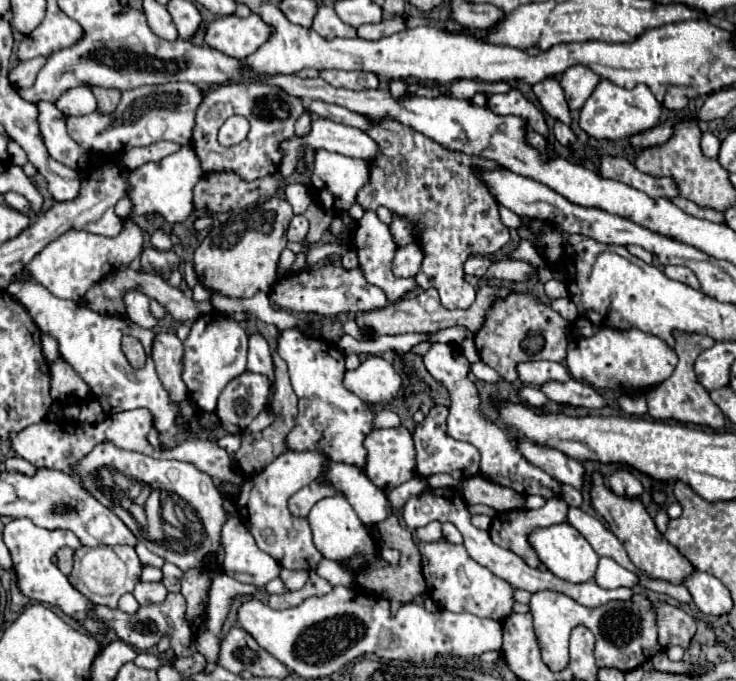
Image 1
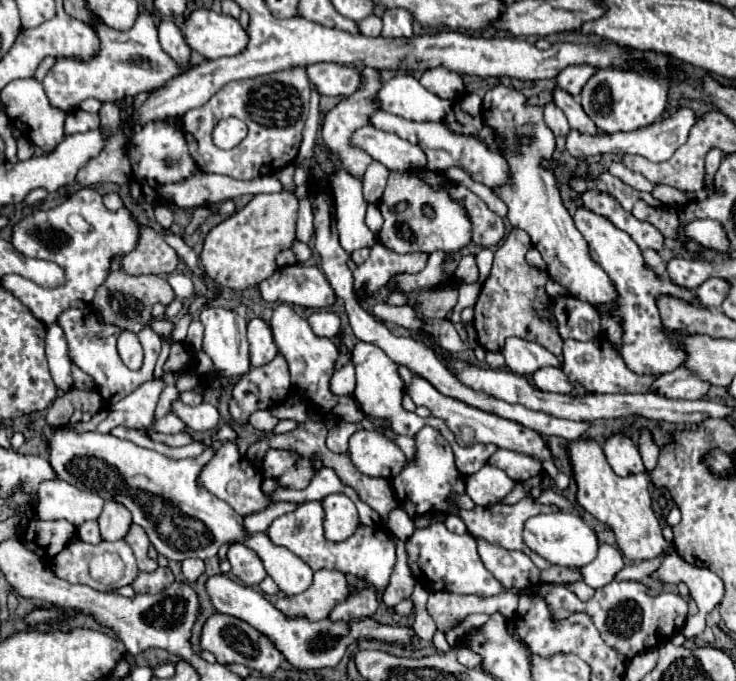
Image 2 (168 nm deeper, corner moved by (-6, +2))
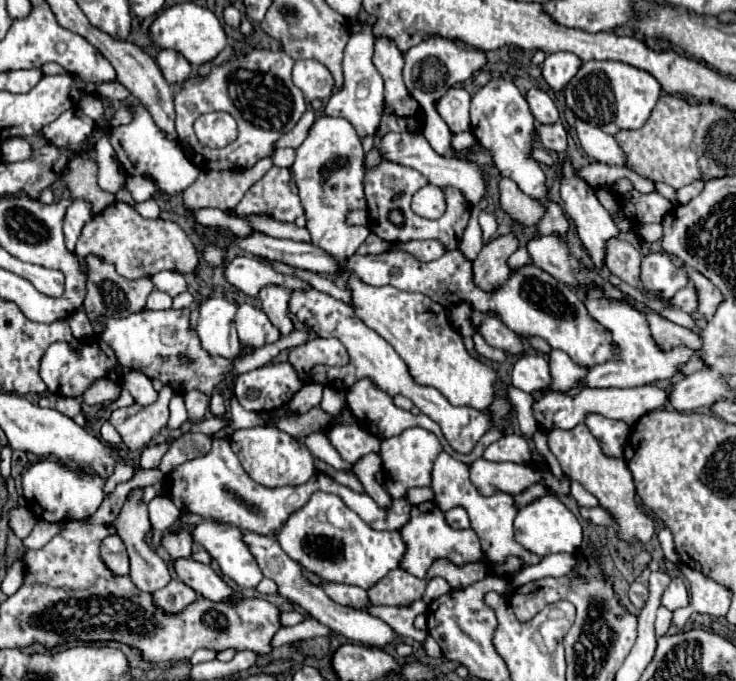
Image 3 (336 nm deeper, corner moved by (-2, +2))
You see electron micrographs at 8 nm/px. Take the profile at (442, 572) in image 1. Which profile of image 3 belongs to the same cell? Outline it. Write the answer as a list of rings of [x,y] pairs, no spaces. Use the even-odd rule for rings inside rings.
[[[434,500],[430,502],[422,502],[422,504],[416,504],[412,506],[410,510],[410,520],[400,528],[402,536],[404,536],[404,542],[408,546],[400,566],[422,578],[426,574],[426,570],[430,568],[430,564],[438,558],[448,558],[450,562],[454,564],[466,564],[466,562],[476,562],[482,558],[482,550],[480,550],[480,542],[478,542],[478,536],[472,528],[466,528],[466,530],[454,530],[446,524],[446,518],[444,518],[444,512],[438,508],[438,504]]]

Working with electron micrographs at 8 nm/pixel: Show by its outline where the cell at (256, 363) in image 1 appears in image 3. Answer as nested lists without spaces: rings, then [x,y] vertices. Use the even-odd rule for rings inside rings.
[[[240,304],[234,322],[240,342],[252,348],[262,348],[280,338],[280,332],[278,328],[274,328],[270,318],[252,304]]]

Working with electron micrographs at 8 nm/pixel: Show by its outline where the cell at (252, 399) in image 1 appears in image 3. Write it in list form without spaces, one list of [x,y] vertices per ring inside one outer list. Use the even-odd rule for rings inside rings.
[[[270,362],[252,372],[240,374],[234,382],[234,396],[242,408],[272,412],[282,408],[304,386],[288,362]]]

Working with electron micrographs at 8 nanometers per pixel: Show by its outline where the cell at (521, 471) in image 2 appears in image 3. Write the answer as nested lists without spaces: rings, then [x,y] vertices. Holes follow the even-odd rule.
[[[506,434],[498,442],[490,444],[484,450],[484,460],[490,462],[530,462],[530,444],[526,438],[516,434]]]

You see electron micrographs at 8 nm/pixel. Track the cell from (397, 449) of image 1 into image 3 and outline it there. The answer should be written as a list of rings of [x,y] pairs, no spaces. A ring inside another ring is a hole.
[[[336,424],[326,430],[326,436],[328,436],[330,444],[340,452],[342,460],[346,460],[350,464],[354,464],[364,454],[380,450],[380,438],[370,436],[370,432],[366,432],[360,426]]]

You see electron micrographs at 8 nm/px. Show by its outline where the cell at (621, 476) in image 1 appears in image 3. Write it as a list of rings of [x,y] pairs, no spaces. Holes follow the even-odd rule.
[[[590,414],[590,416],[586,416],[584,424],[598,438],[604,454],[614,456],[614,458],[622,458],[624,442],[626,442],[628,432],[630,432],[630,426],[626,422],[610,420],[610,418],[598,416],[598,414]]]

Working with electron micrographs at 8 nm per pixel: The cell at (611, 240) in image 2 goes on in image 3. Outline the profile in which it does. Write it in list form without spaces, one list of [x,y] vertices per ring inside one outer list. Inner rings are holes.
[[[564,160],[562,162],[562,170],[560,170],[562,178],[560,178],[560,196],[562,196],[562,204],[564,204],[564,212],[574,220],[576,224],[576,230],[578,230],[578,236],[584,244],[584,248],[588,250],[594,266],[602,266],[604,264],[604,244],[608,238],[612,236],[618,236],[618,228],[612,220],[612,216],[606,212],[606,208],[598,202],[596,198],[596,190],[578,176],[576,168],[572,166],[570,160]]]

